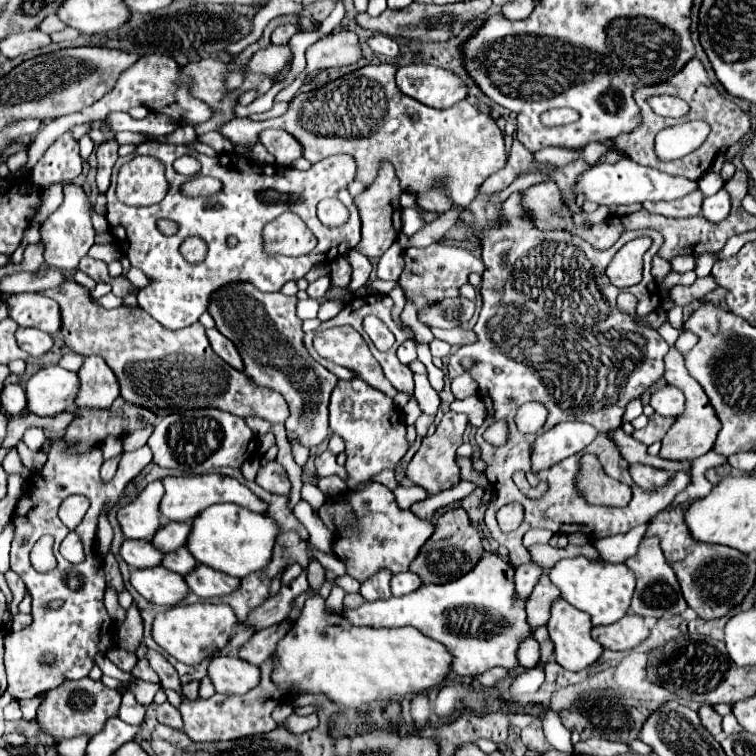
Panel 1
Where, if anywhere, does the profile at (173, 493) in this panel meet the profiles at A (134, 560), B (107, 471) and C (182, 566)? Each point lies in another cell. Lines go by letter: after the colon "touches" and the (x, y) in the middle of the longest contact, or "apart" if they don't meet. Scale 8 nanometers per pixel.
A: apart
B: apart
C: apart

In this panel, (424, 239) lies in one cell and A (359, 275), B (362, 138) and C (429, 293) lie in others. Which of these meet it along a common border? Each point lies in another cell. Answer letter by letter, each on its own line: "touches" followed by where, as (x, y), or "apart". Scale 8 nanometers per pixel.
A: apart
B: touches (460, 206)
C: touches (421, 247)

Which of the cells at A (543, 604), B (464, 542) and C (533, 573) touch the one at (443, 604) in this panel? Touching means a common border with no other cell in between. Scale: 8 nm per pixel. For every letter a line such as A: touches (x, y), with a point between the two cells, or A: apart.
A: touches (527, 618)
B: touches (459, 576)
C: touches (515, 588)

